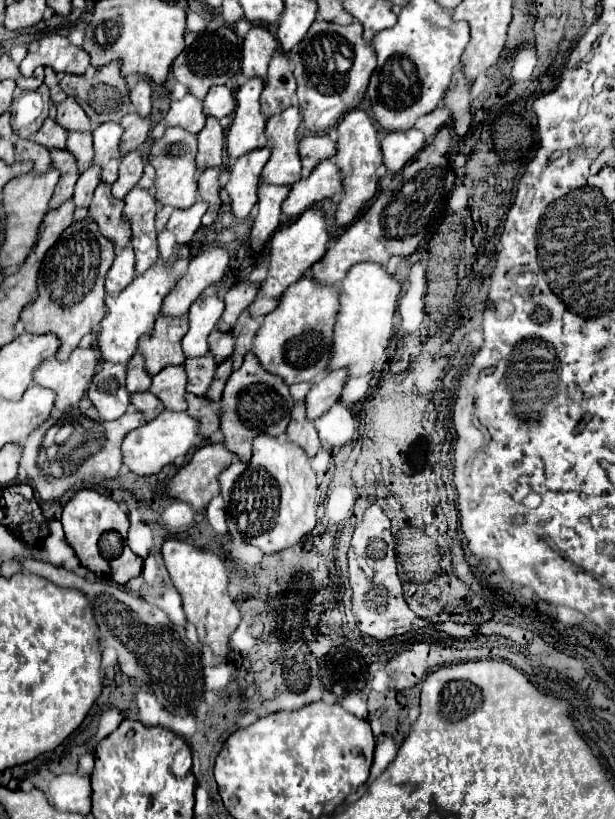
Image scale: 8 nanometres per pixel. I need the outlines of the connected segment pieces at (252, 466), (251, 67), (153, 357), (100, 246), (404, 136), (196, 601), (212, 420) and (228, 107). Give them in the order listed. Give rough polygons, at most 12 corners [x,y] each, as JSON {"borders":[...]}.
{"borders":[[[284,436],[218,476],[232,538],[264,552],[316,526],[316,474]],[[250,28],[242,46],[242,74],[266,80],[278,42],[266,28]],[[160,316],[138,352],[156,376],[184,364],[180,342],[186,318]],[[90,218],[44,256],[20,320],[66,360],[104,318],[112,242]],[[416,130],[388,132],[382,164],[400,172],[426,144]],[[166,540],[164,564],[186,620],[226,656],[240,612],[224,562]],[[186,394],[188,414],[200,420],[200,436],[220,426],[218,404]],[[212,86],[204,98],[206,116],[224,118],[236,108],[228,86]]]}

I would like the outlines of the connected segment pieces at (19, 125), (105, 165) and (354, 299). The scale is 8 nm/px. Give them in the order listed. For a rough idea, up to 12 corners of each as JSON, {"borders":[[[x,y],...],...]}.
{"borders":[[[46,86],[22,90],[10,108],[12,130],[32,138],[48,118]],[[104,122],[94,130],[100,182],[118,178],[122,128]],[[360,262],[340,284],[332,360],[372,370],[392,338],[400,284]]]}

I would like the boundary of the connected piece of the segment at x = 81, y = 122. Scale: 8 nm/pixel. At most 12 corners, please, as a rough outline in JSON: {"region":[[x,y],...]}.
{"region":[[76,102],[56,104],[56,122],[68,132],[92,132],[90,118]]}

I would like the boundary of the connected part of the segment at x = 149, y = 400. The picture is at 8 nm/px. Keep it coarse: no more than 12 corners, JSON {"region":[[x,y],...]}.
{"region":[[152,392],[130,396],[130,404],[154,420],[162,410],[162,402]]}

